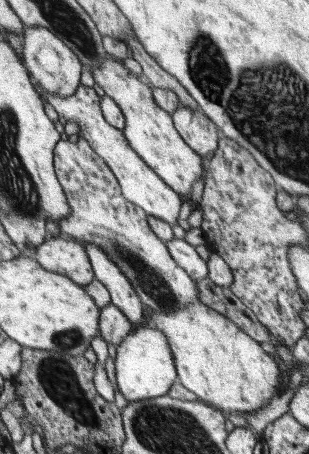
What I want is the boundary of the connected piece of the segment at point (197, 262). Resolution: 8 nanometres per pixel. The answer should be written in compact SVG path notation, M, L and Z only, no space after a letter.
M175 237L171 241L165 241L165 243L168 245L175 261L180 266L183 266L183 269L186 269L192 278L199 280L208 277L210 272L208 260L203 259L203 256L199 253L198 246L187 243L183 238L178 239Z

